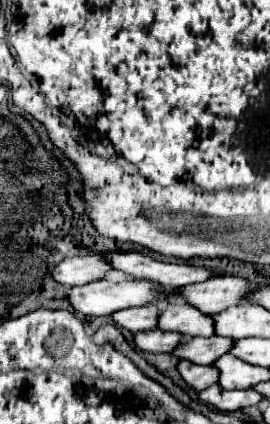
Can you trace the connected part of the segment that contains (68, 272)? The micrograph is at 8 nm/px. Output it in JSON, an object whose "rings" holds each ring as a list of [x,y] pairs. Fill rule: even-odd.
{"rings":[[[91,253],[85,257],[67,257],[55,267],[53,279],[69,287],[87,285],[91,281],[103,279],[111,269],[111,263],[99,253]]]}

